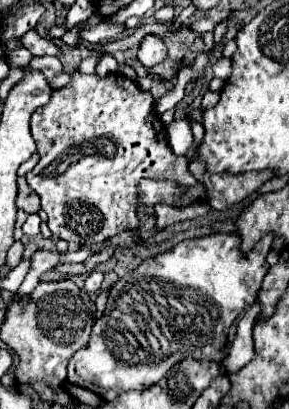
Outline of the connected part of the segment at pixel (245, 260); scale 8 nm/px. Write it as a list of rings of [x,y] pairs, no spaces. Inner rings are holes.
[[[213,233],[207,237],[185,239],[173,249],[143,261],[137,269],[123,275],[109,291],[103,317],[93,325],[89,345],[79,349],[69,361],[69,383],[79,387],[109,389],[115,393],[139,391],[157,383],[175,363],[185,357],[203,361],[223,361],[235,335],[237,317],[241,317],[257,299],[261,281],[269,271],[265,261],[273,235],[261,241],[249,253],[241,253],[241,237],[237,233]]]

